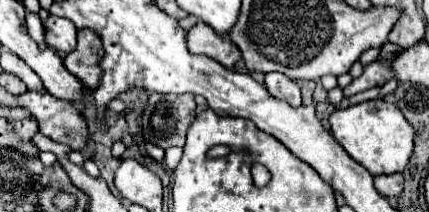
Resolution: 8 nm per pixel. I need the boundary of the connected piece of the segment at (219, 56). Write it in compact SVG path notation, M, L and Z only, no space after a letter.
M198 21L188 33L186 33L186 43L190 53L194 55L206 55L220 65L226 65L226 69L232 69L234 63L240 59L240 49L230 43L228 39L220 37L210 29L210 25Z

